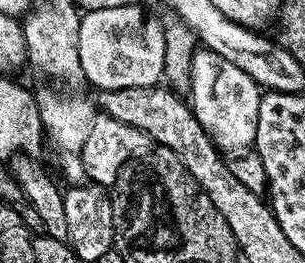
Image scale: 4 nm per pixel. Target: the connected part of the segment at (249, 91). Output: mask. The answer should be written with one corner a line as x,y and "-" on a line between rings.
196,48
192,55
189,104
201,127
205,127
205,131
220,150
254,146
260,96
260,85
245,71
241,71
236,63
223,59
221,55
207,48

